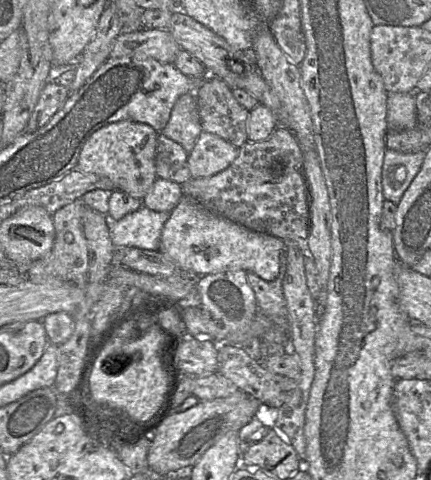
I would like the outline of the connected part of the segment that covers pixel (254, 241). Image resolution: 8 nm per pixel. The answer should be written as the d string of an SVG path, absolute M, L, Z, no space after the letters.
M183 195L164 224L159 251L182 269L198 276L244 270L272 281L278 276L285 242L273 235L246 228L219 216L191 197Z

